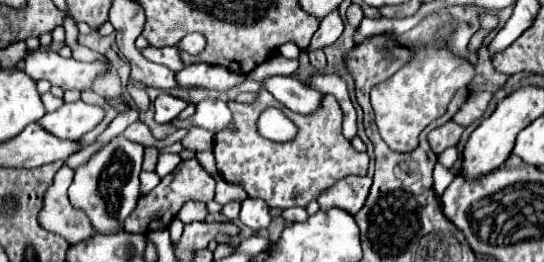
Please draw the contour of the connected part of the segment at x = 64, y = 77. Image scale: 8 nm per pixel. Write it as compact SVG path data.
M40 48L26 56L26 72L34 80L46 78L48 82L64 90L88 90L92 86L92 80L98 74L106 72L106 66L102 62L86 64L74 58L62 58L54 50Z

